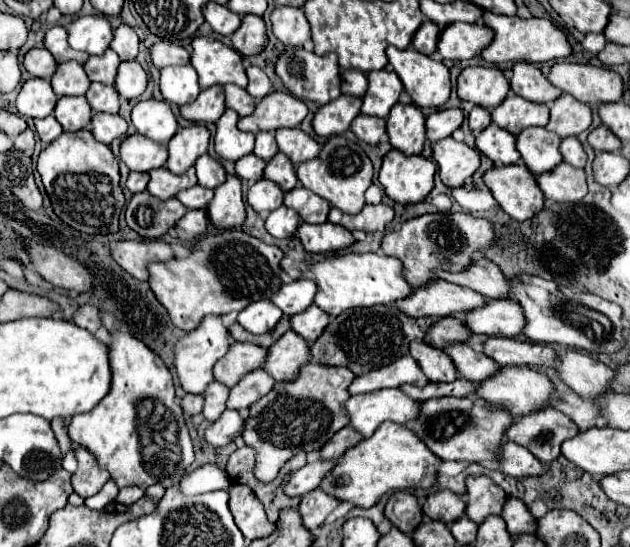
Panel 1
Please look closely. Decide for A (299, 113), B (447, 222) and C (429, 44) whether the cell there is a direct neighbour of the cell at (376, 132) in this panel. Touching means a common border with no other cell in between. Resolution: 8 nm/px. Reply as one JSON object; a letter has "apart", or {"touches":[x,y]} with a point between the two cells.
{"A":"apart","B":"apart","C":"apart"}

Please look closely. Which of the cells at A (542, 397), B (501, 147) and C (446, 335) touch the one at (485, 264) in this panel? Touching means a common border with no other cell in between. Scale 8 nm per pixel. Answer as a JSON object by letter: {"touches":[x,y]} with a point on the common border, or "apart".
{"A":"apart","B":"apart","C":"apart"}

